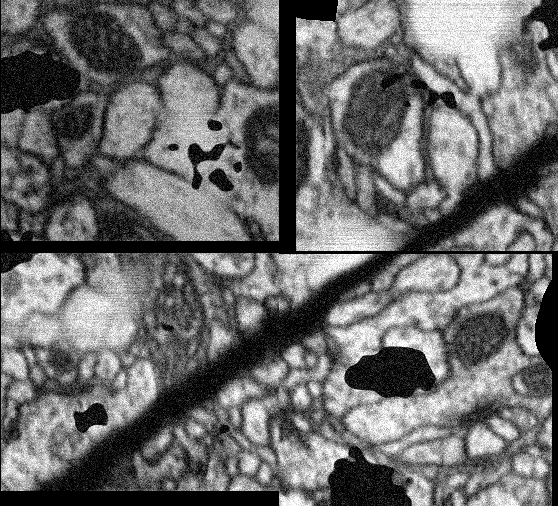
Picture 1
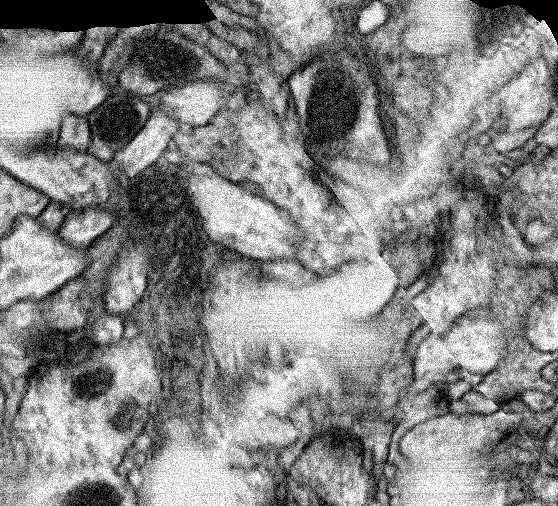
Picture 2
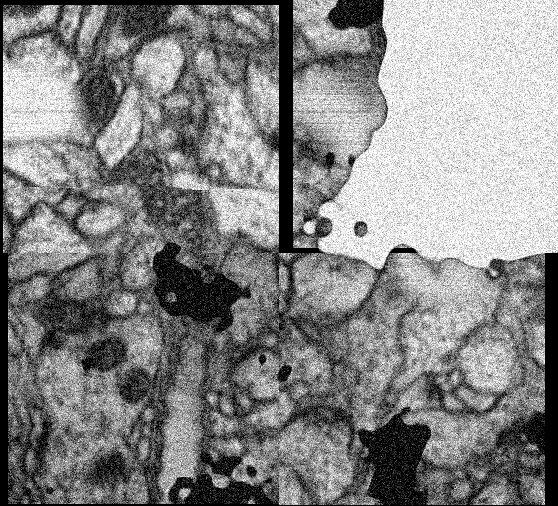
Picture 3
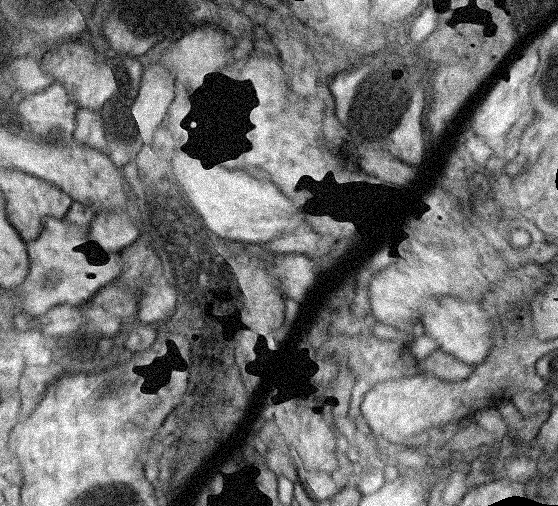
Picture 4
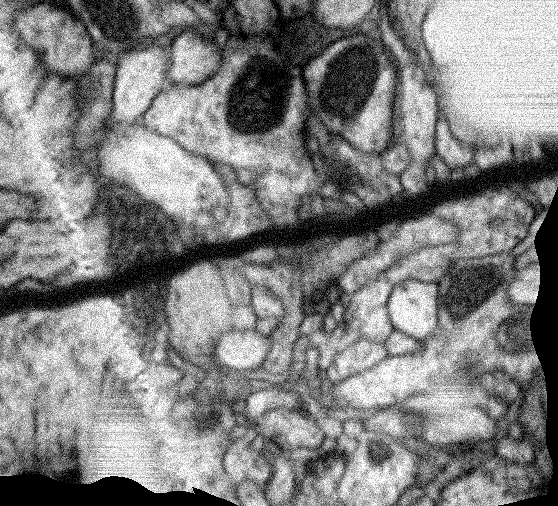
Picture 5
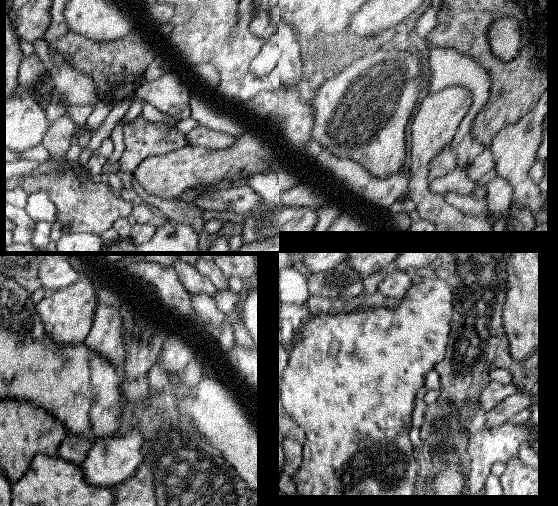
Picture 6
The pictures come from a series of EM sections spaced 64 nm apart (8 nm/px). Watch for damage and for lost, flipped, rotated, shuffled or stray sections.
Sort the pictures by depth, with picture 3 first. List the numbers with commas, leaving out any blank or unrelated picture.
3, 2, 4, 6, 1, 5

